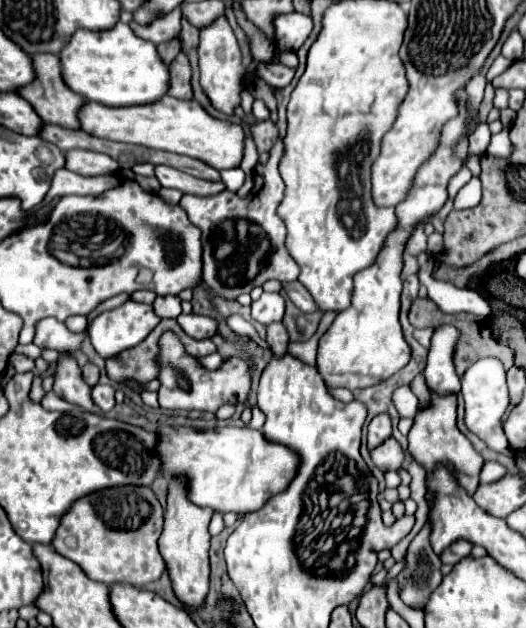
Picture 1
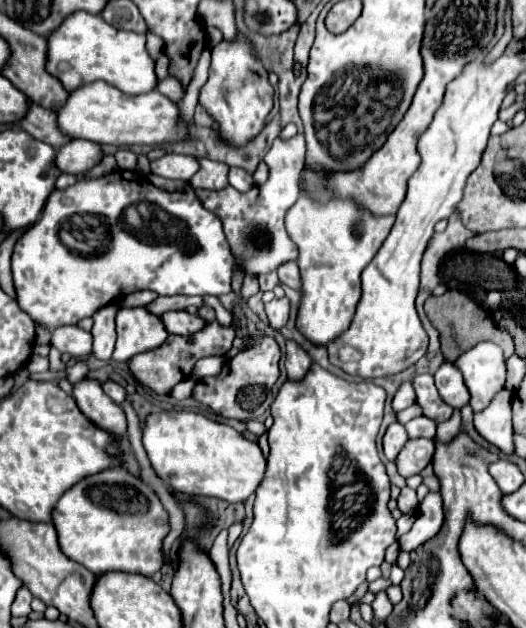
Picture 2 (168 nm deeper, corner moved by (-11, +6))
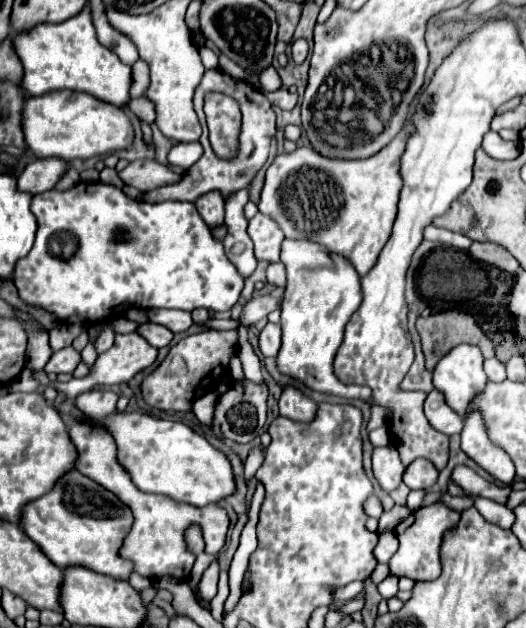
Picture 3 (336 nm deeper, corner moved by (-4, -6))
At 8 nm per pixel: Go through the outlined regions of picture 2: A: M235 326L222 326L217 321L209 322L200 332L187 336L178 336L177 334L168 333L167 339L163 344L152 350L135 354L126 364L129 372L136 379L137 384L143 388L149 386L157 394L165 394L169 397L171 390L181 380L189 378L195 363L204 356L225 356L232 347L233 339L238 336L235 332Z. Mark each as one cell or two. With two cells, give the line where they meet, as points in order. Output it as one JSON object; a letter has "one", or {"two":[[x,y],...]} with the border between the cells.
{"A":"one"}

